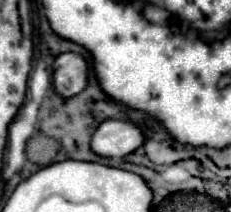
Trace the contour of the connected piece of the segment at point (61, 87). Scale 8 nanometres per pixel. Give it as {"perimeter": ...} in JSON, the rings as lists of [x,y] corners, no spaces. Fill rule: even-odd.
{"perimeter":[[[77,52],[59,54],[53,64],[53,86],[63,98],[87,88],[87,60]]]}

